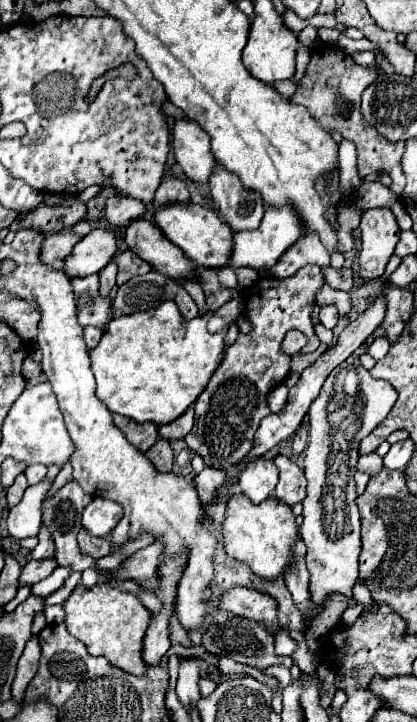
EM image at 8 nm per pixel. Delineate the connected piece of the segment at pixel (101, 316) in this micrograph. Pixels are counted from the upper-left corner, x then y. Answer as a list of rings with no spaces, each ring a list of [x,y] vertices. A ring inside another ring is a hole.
[[[98,275],[88,277],[72,277],[76,305],[78,305],[78,323],[82,327],[106,327],[112,319],[110,299],[98,293]]]

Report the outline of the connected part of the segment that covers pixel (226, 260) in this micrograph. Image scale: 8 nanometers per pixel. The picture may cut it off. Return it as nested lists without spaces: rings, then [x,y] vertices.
[[[166,205],[164,209],[158,209],[156,215],[156,225],[162,229],[162,233],[178,245],[186,257],[190,257],[200,269],[220,269],[230,265],[230,251],[232,251],[232,229],[220,221],[220,217],[206,207],[200,205]]]

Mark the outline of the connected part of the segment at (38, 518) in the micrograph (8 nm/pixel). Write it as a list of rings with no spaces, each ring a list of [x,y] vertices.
[[[44,479],[38,485],[32,485],[24,491],[22,501],[8,511],[8,531],[14,539],[24,539],[38,535],[42,525],[42,501],[50,489],[50,481]]]

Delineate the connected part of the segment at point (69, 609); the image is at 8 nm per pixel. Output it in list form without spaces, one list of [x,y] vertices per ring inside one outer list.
[[[98,583],[92,589],[78,585],[64,603],[66,629],[72,637],[84,641],[90,655],[102,655],[112,665],[132,675],[146,675],[146,663],[142,661],[142,639],[150,623],[150,611],[140,603],[134,593],[120,591],[110,583]]]

